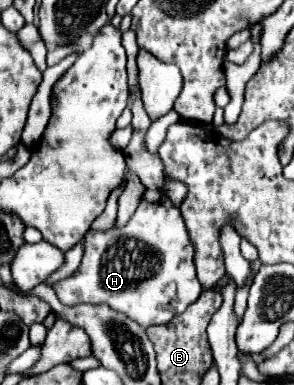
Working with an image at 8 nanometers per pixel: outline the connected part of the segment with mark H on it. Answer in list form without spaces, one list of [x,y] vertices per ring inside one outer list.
[[[152,192],[142,196],[138,210],[124,228],[112,228],[108,232],[88,232],[80,268],[70,278],[58,282],[54,290],[64,306],[108,304],[112,310],[128,316],[130,320],[136,320],[136,324],[140,324],[142,328],[166,324],[176,314],[182,314],[192,302],[196,302],[196,298],[202,292],[202,286],[196,278],[194,254],[196,248],[188,238],[188,230],[180,208],[176,208],[166,194]]]

